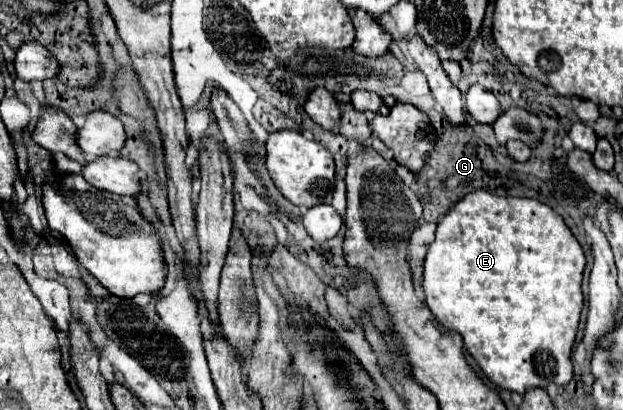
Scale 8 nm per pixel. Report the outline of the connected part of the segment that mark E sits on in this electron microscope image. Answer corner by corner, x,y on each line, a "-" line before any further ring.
486,190
470,192
454,208
450,208
446,218
438,224
436,240
428,246
426,260
424,260
426,306
434,312
434,316
446,328
456,330
456,332
460,332
464,336
466,350
478,360
478,366
482,368
482,372
490,380
494,380
494,384
498,384
500,388
524,394
530,388
546,388
550,382
568,384
570,378
572,378
570,352
572,352
572,344
574,344
574,338
576,338
580,312
582,312
582,306
584,306
584,298
582,298
582,290
580,290
584,266
586,266
586,256
584,256
578,240
574,238
570,228
564,224
562,216
556,214
550,206
542,204
540,200
532,200
532,198
510,198
510,196
504,198
504,196
494,196
494,194
486,192

